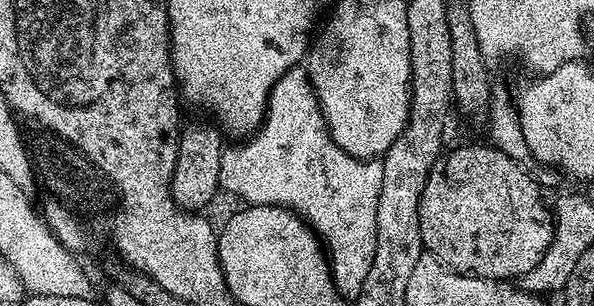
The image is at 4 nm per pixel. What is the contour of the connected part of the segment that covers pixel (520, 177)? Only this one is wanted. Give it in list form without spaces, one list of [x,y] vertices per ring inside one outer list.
[[[467,143],[450,151],[451,148],[432,165],[419,198],[419,228],[424,252],[461,275],[518,280],[541,261],[554,235],[552,208],[543,200],[538,181],[523,168],[526,166],[522,162],[509,158],[506,150]]]

